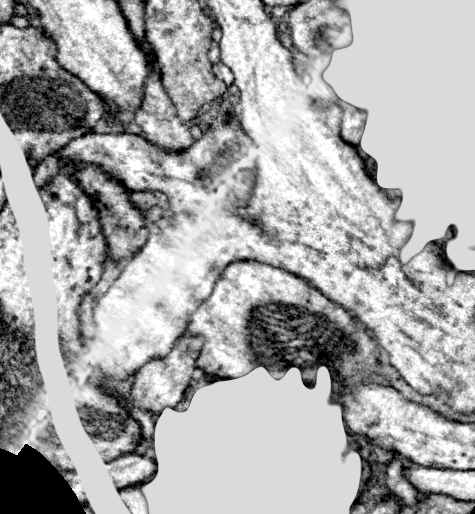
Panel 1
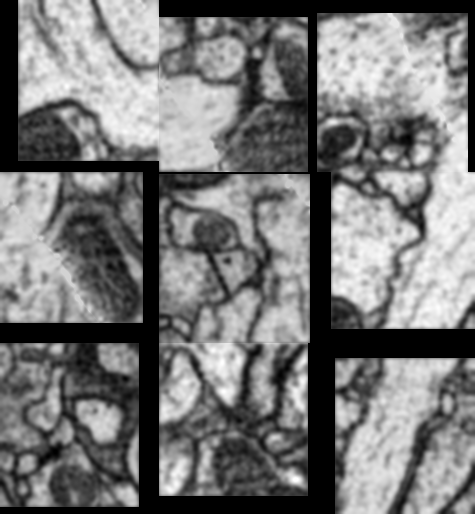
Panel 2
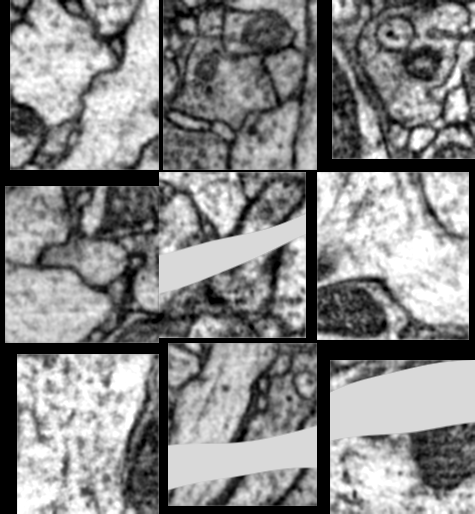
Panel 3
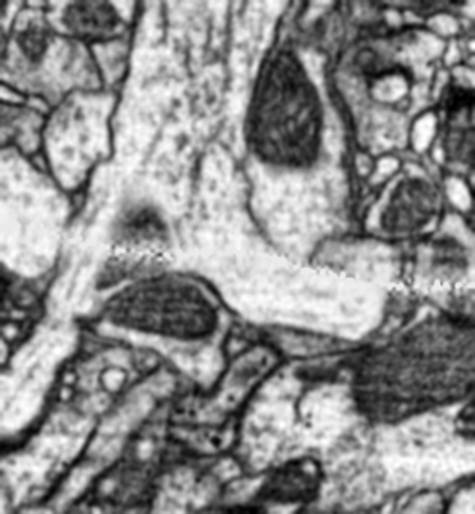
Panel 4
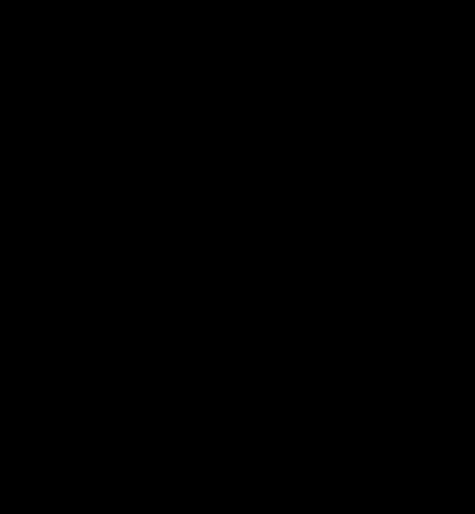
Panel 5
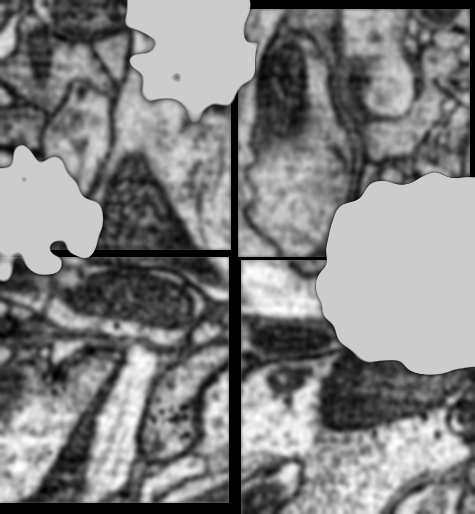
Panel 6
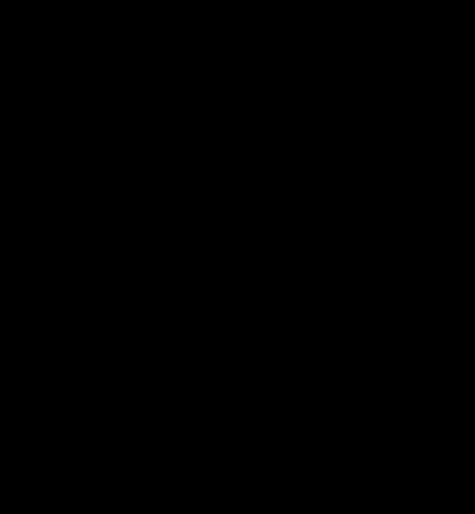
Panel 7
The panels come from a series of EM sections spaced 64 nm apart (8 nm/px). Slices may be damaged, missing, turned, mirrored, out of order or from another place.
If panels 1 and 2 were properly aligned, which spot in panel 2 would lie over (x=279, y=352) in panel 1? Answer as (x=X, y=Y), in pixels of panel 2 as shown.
(x=123, y=294)

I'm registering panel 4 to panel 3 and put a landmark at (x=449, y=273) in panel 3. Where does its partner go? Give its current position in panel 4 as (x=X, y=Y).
(x=283, y=276)

